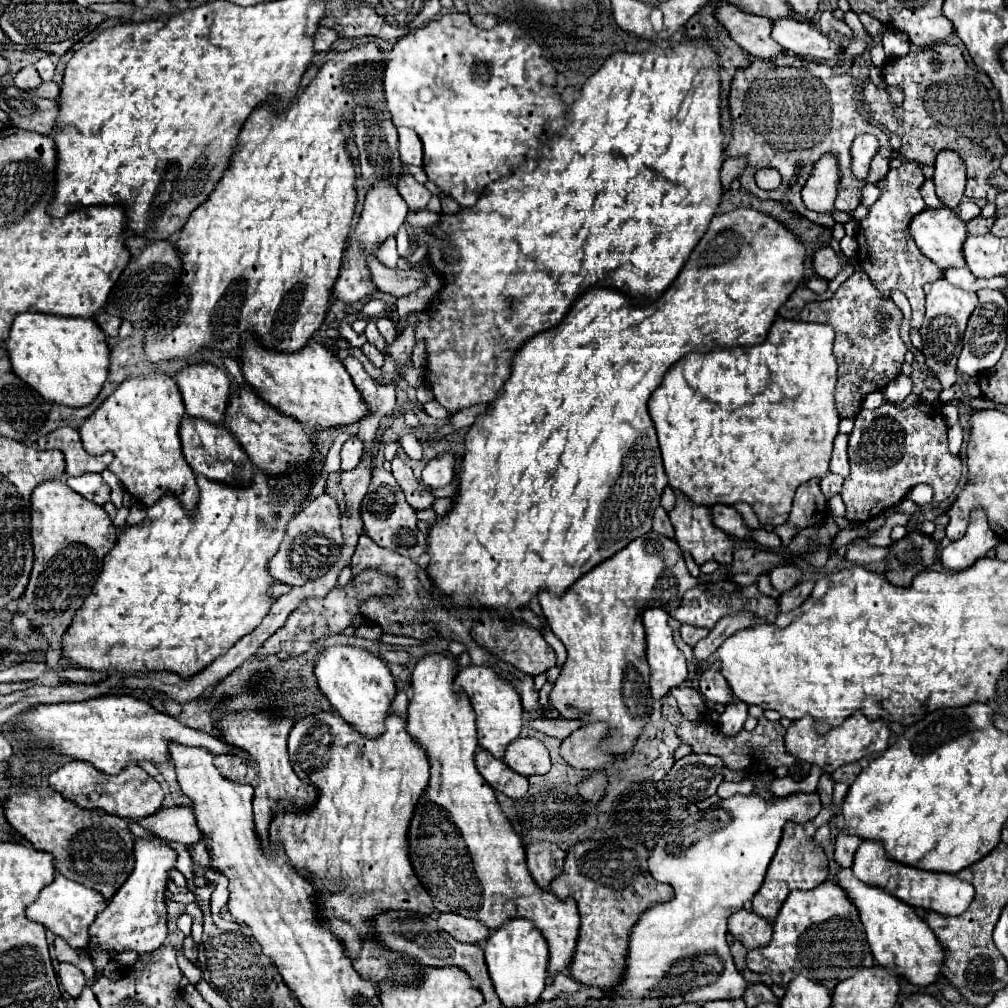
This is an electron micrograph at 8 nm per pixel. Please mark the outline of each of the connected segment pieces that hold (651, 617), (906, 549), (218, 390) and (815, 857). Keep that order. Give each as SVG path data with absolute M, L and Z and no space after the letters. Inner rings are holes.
M648 608L642 614L642 624L646 630L646 660L650 666L650 692L654 700L660 700L674 686L682 686L688 678L688 666L682 652L672 640L672 630L668 626L668 612L662 608Z
M910 532L906 538L890 546L890 554L886 556L888 580L896 586L908 586L918 572L936 562L936 552L938 546L930 536L922 532Z
M198 362L182 368L174 380L184 398L188 416L204 418L214 424L222 422L230 396L226 372L212 362Z
M836 784L834 786L834 796L832 796L832 804L830 806L822 806L822 810L818 812L818 816L814 820L808 820L804 824L798 824L798 822L786 822L784 824L784 830L782 830L782 840L778 844L778 850L772 858L772 864L768 866L768 872L766 872L766 878L760 886L760 890L754 894L752 898L752 910L766 918L766 920L774 920L782 902L786 900L786 896L792 892L792 890L812 890L816 888L818 884L822 884L826 878L828 878L828 858L826 854L820 850L820 848L814 848L812 844L812 836L814 832L824 824L828 822L832 816L834 816L834 808L838 808L846 796L846 790L848 786L844 784Z

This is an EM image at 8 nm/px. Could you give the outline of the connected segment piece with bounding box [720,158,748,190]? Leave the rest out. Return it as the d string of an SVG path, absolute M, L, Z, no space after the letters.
M726 158L726 160L724 160L722 172L720 172L724 190L728 190L730 182L732 182L732 180L736 180L736 178L746 170L746 166L748 166L748 164L746 164L746 160L744 160L744 158Z

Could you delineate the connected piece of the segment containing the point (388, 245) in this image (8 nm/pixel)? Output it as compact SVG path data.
M388 238L382 246L380 246L380 250L378 250L378 256L376 256L384 266L388 266L388 268L398 268L396 266L396 262L398 262L398 252L396 252L396 240L394 238Z

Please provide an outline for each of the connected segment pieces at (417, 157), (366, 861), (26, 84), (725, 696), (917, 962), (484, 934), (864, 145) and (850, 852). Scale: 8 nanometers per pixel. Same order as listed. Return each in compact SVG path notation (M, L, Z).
M398 128L400 136L400 160L410 166L422 166L422 144L418 134L414 134L410 128Z
M320 710L318 714L310 714L294 724L288 736L288 752L294 772L308 784L316 786L318 798L310 806L290 812L280 808L270 822L270 842L280 842L286 850L288 860L294 868L304 868L318 882L318 898L322 904L322 920L328 924L330 932L338 936L346 948L346 954L352 958L354 968L368 980L378 982L384 978L392 980L414 980L418 976L418 966L412 966L412 960L406 962L396 952L388 952L374 942L374 932L366 926L378 912L382 910L410 910L430 914L434 910L432 898L418 884L414 870L408 860L408 844L406 832L414 812L414 806L428 786L428 760L426 750L408 736L406 720L390 712L384 720L384 734L378 738L362 736L352 724L348 724L334 710Z
M26 66L22 68L16 76L14 76L14 84L20 88L20 90L30 90L30 88L38 88L42 84L42 78L38 76L36 68L34 66Z
M710 666L700 680L700 694L714 704L732 704L734 702L734 694L730 692L724 676L720 674L720 666Z
M838 868L836 878L838 878L838 886L846 892L850 902L860 912L860 920L864 924L874 960L878 960L878 964L886 968L892 968L892 972L898 972L912 984L918 986L932 984L940 976L940 964L944 952L934 932L928 928L928 924L922 918L918 918L914 908L898 900L890 892L884 892L884 888L858 880L850 868Z
M442 912L438 916L438 926L442 926L448 934L452 934L458 942L470 942L470 944L484 942L490 934L490 930L482 922L452 912Z
M862 134L852 142L852 172L856 174L856 178L864 178L864 174L870 172L870 162L876 152L878 152L876 136Z
M840 830L840 834L836 836L836 850L834 850L834 858L840 866L852 866L854 860L854 852L860 846L862 838L858 836L850 836L844 830Z

